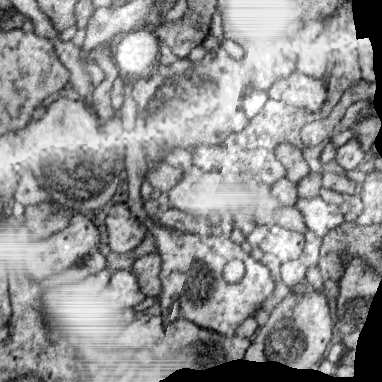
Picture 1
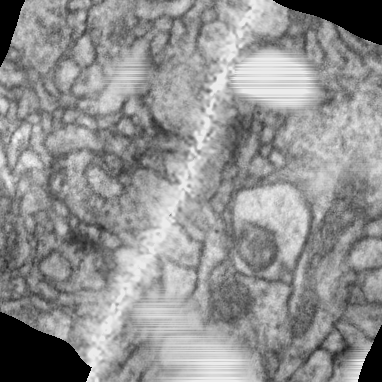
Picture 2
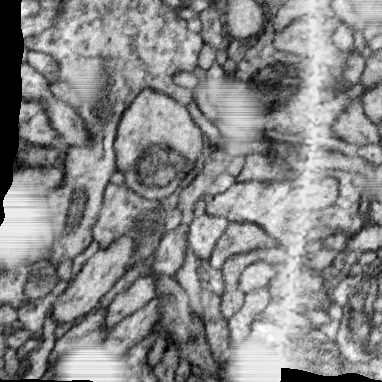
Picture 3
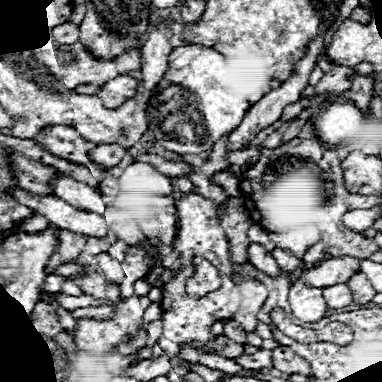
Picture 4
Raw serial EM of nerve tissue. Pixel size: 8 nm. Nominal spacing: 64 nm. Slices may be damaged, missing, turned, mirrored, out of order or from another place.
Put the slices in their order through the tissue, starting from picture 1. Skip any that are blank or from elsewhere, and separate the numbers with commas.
1, 4, 3, 2

